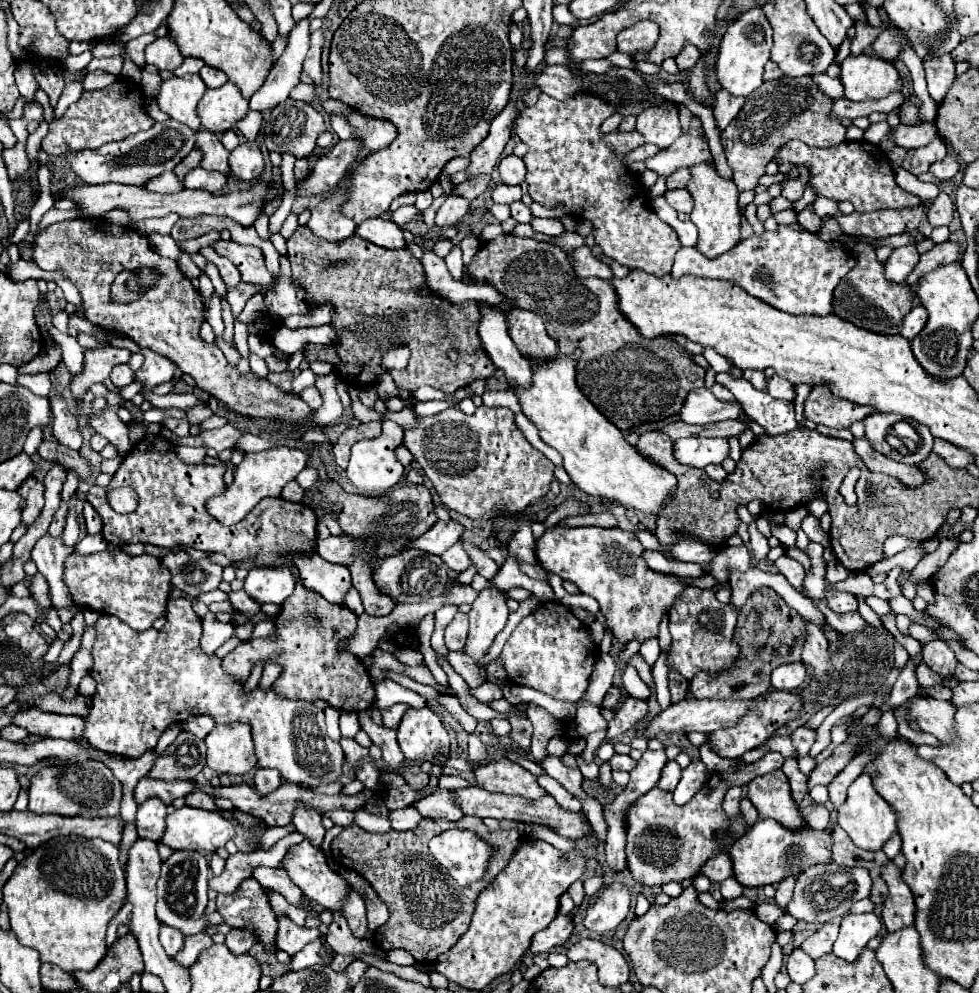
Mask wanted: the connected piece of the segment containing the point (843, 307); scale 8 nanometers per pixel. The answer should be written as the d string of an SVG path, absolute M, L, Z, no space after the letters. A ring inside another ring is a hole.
M868 244L854 246L854 260L856 266L842 278L842 282L836 286L834 294L834 314L872 332L882 334L898 334L902 318L912 310L912 290L910 286L892 284L884 278L884 266L878 264L874 248Z

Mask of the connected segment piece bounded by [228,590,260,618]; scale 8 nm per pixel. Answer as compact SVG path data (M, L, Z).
M240 590L240 592L230 592L228 598L230 598L232 606L234 606L240 614L244 614L244 616L254 618L254 616L260 612L260 604L254 602L244 590Z

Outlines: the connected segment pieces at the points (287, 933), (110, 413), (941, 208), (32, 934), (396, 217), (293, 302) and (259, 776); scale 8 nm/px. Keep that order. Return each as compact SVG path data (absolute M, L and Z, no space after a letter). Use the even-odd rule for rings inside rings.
M278 914L278 936L276 936L276 946L284 952L288 952L290 956L294 956L296 952L300 952L306 944L310 944L312 940L316 940L320 936L318 930L310 930L306 926L298 926L294 924L288 914Z
M106 408L102 412L94 412L92 414L92 420L90 420L90 426L102 434L104 438L108 438L108 442L116 444L118 446L118 452L122 456L126 456L130 452L130 448L134 448L134 444L130 442L128 438L128 428L126 424L118 418L116 410L112 408Z
M940 192L928 212L928 222L936 228L936 226L948 226L954 214L954 202L950 200L948 194Z
M72 834L72 836L58 836L58 838L52 838L52 840L44 842L42 846L38 846L30 856L26 856L16 866L14 874L4 884L4 900L6 900L6 906L8 906L8 914L10 914L10 926L12 926L12 932L16 934L16 938L18 938L18 942L22 946L30 946L30 948L37 950L40 954L41 962L56 964L56 966L60 966L66 972L92 970L104 958L104 954L106 954L106 926L108 926L108 920L122 906L124 894L126 894L126 890L124 890L124 872L120 870L120 864L118 864L118 846L114 846L110 842L104 842L100 838L84 838L84 836L76 836L76 834Z
M400 206L396 212L392 212L392 220L398 224L398 226L406 226L408 222L414 220L414 216L418 214L416 206Z
M282 278L274 284L272 292L264 294L266 310L272 314L278 314L280 318L286 318L290 314L308 314L304 302L300 302L296 294L296 286L290 278Z
M258 768L256 776L254 776L254 788L256 788L262 796L274 792L276 788L280 788L280 784L282 784L282 778L280 778L280 774L278 774L276 770L260 770L260 768Z

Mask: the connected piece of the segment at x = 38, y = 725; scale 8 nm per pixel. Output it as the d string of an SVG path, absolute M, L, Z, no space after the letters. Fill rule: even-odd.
M38 708L18 712L14 724L26 728L30 734L76 740L84 738L84 716L66 716L56 712L42 712Z

